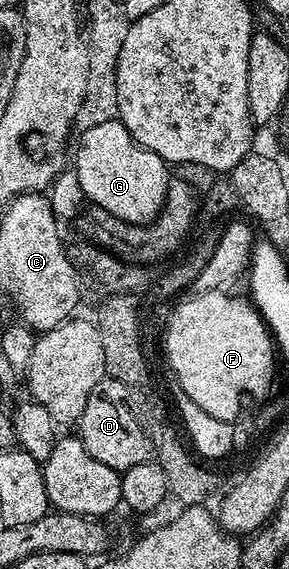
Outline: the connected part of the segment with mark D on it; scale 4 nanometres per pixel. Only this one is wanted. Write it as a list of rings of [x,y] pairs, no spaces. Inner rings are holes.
[[[107,375],[96,384],[90,399],[86,399],[86,411],[82,411],[78,422],[78,436],[86,451],[90,451],[98,463],[106,463],[106,467],[121,475],[130,467],[138,467],[138,463],[146,463],[154,457],[152,438],[134,411],[130,411],[126,387],[122,387],[118,379]]]

